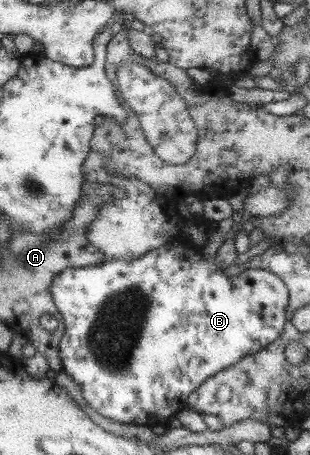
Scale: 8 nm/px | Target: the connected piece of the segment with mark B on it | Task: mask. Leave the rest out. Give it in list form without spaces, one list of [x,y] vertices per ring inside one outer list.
[[[176,236],[170,238],[160,248],[151,250],[138,258],[132,260],[108,259],[96,266],[68,268],[61,270],[52,279],[48,290],[56,310],[60,313],[60,321],[63,323],[63,333],[57,346],[61,371],[80,388],[86,404],[100,416],[123,425],[146,425],[160,428],[176,416],[182,408],[185,408],[186,398],[196,390],[197,386],[200,386],[201,382],[204,382],[205,378],[238,362],[250,353],[262,350],[280,336],[287,315],[285,308],[288,300],[287,288],[282,280],[275,274],[260,269],[251,269],[242,277],[228,277],[220,267],[214,265],[212,258],[203,257],[200,249],[201,247],[194,245],[188,238]]]

